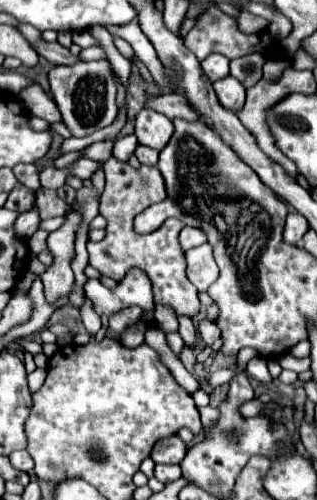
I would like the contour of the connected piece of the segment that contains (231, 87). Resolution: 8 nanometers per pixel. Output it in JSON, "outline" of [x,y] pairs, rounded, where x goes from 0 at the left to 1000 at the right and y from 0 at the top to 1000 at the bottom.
{"outline":[[[707,154],[681,166],[669,166],[675,182],[681,182],[681,194],[694,198],[694,210],[726,218],[726,222],[757,222],[757,214],[770,214],[770,194],[776,194],[776,182],[763,174],[763,166],[738,154]]]}

